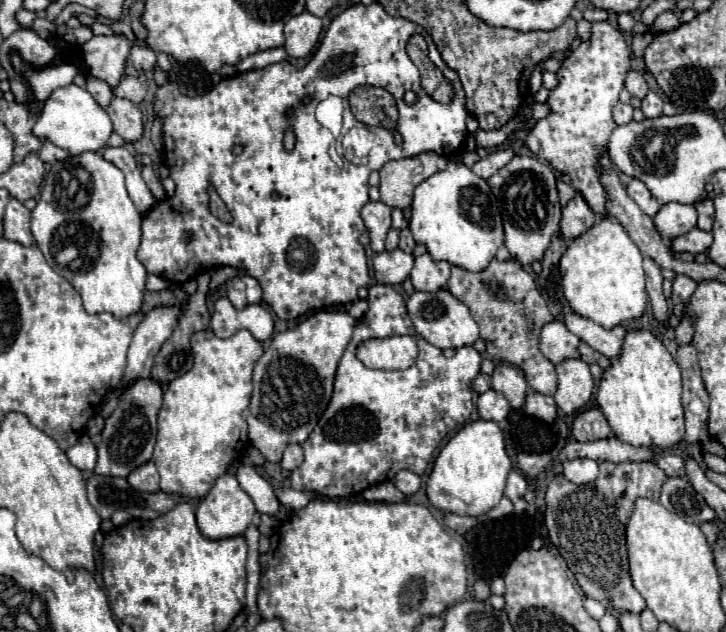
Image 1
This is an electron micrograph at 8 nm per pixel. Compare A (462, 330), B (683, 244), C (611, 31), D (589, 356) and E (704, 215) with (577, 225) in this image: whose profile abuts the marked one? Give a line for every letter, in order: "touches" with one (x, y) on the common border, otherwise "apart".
A: apart
B: apart
C: touches (587, 202)
D: apart
E: apart

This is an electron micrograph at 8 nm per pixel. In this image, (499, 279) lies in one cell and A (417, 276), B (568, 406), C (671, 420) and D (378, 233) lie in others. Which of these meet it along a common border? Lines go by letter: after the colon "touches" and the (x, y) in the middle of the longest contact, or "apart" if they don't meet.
A: touches (449, 277)
B: touches (556, 379)
C: apart
D: apart

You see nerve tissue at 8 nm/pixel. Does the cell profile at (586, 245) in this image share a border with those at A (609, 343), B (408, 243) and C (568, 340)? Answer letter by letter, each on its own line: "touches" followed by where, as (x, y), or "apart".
A: touches (598, 323)
B: apart
C: apart

